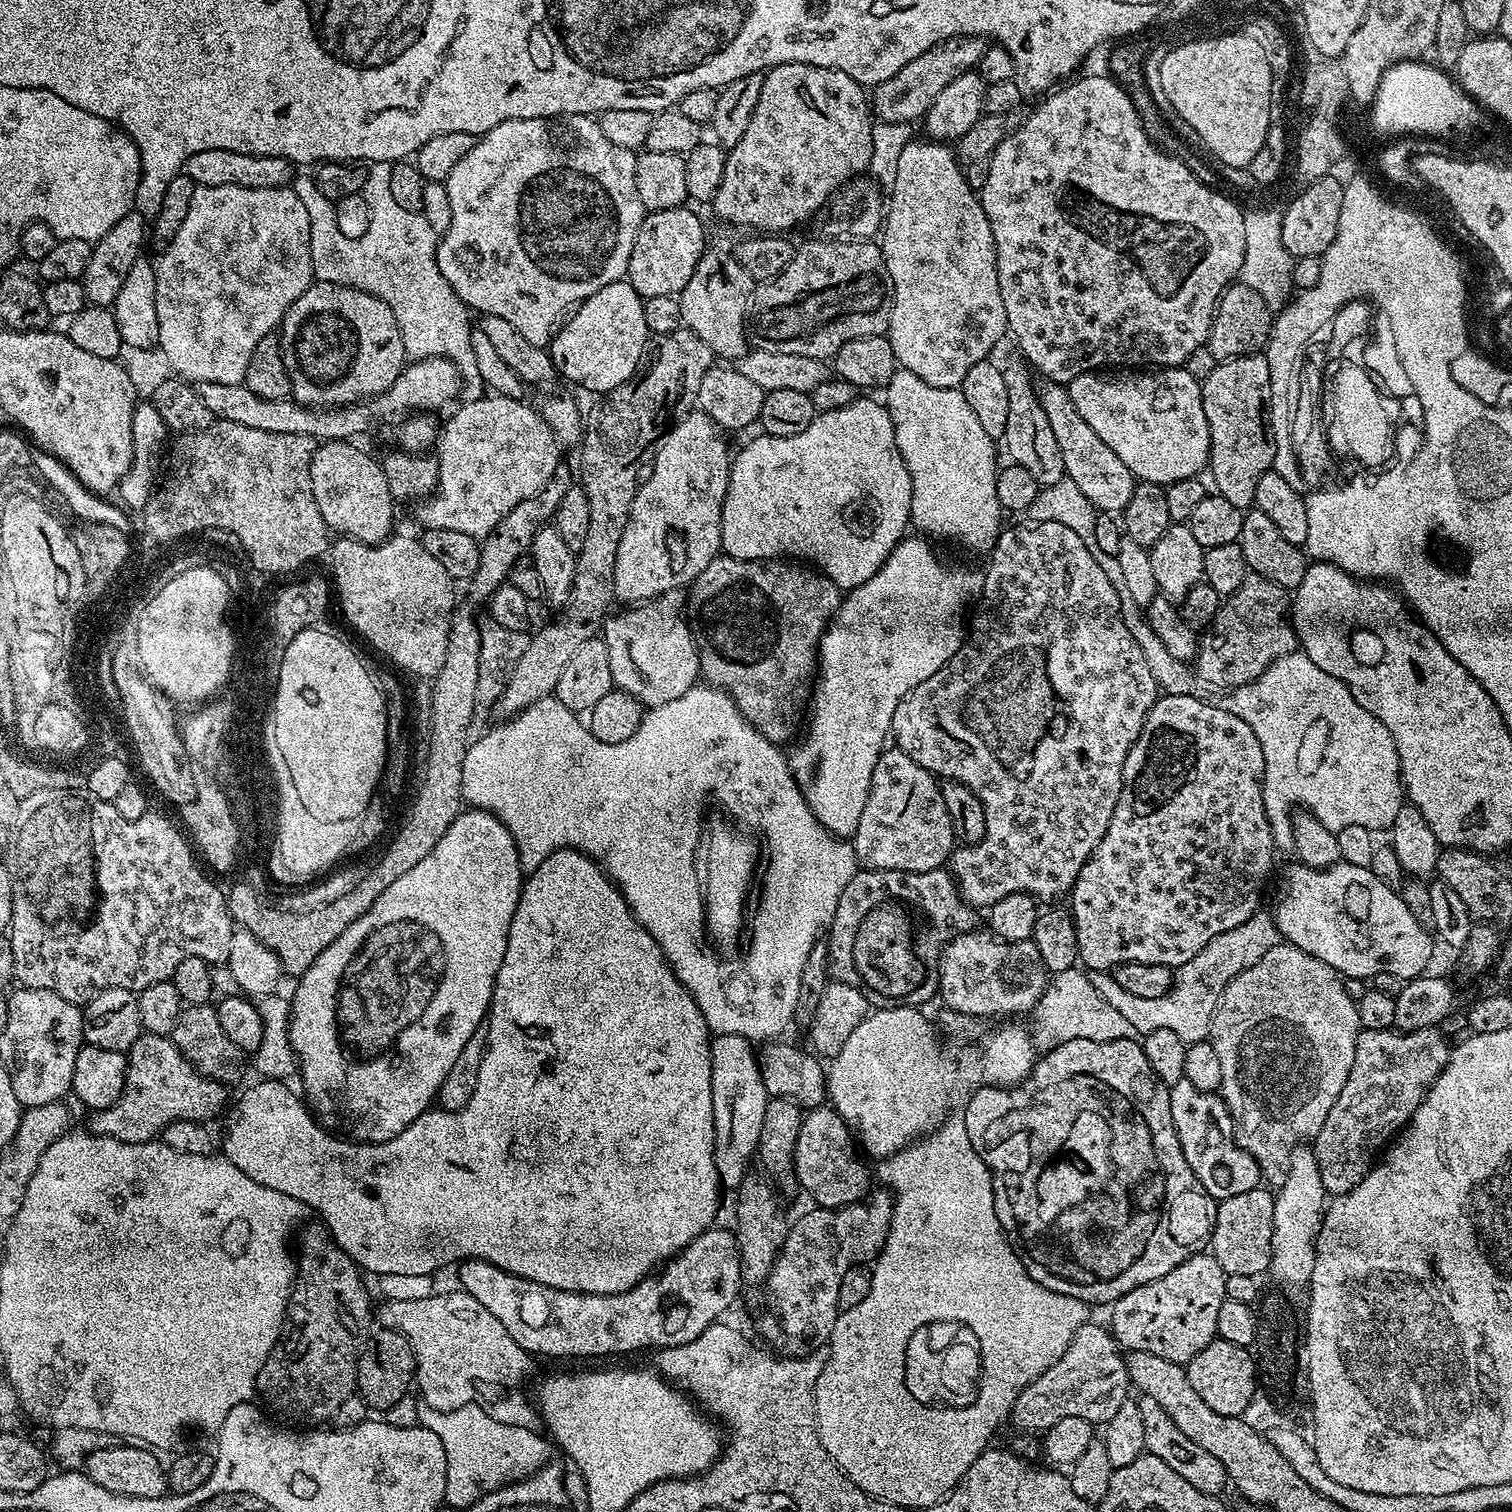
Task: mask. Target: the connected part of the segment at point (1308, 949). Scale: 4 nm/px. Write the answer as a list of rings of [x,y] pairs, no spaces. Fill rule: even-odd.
[[[1293,862],[1281,874],[1280,885],[1276,888],[1274,928],[1287,943],[1326,962],[1326,966],[1344,978],[1353,976],[1356,980],[1364,980],[1367,976],[1389,972],[1397,976],[1400,982],[1407,982],[1415,976],[1425,975],[1432,960],[1433,933],[1420,924],[1414,914],[1410,914],[1410,906],[1402,902],[1399,891],[1386,886],[1386,882],[1379,880],[1371,867],[1363,868],[1347,862],[1337,862],[1328,868],[1311,868],[1308,864]]]

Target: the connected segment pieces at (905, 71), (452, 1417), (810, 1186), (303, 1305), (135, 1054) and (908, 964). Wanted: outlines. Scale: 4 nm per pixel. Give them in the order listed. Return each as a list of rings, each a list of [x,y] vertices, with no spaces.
[[[951,36],[949,40],[938,42],[926,50],[926,54],[918,54],[914,62],[906,62],[894,78],[886,78],[886,82],[875,85],[870,92],[870,107],[877,121],[886,123],[904,123],[919,121],[926,110],[930,110],[930,102],[938,98],[938,94],[958,78],[958,74],[973,71],[979,65],[982,54],[986,54],[989,41],[983,36]]]
[[[421,1402],[418,1406],[418,1418],[423,1427],[438,1434],[442,1450],[446,1450],[444,1504],[447,1507],[471,1509],[472,1504],[488,1492],[532,1476],[550,1460],[549,1441],[540,1432],[498,1422],[498,1418],[490,1418],[490,1414],[486,1414],[486,1410],[478,1404],[467,1404],[443,1412]]]
[[[821,1106],[818,1108],[809,1108],[804,1112],[804,1121],[802,1126],[798,1130],[798,1138],[796,1139],[796,1183],[801,1189],[805,1188],[810,1195],[813,1196],[815,1203],[821,1208],[841,1208],[847,1204],[858,1204],[861,1203],[869,1195],[870,1187],[868,1188],[868,1176],[870,1180],[870,1168],[864,1165],[865,1157],[861,1155],[858,1151],[857,1141],[854,1139],[854,1133],[851,1128],[849,1128],[848,1123],[843,1120],[837,1113],[835,1108],[831,1106]]]
[[[315,1222],[305,1223],[299,1229],[298,1240],[300,1236],[300,1256],[298,1252],[298,1259],[294,1264],[294,1279],[292,1282],[292,1291],[288,1293],[288,1311],[284,1314],[284,1328],[280,1331],[278,1342],[274,1346],[274,1350],[270,1350],[270,1354],[266,1358],[266,1362],[262,1366],[262,1370],[256,1379],[256,1391],[259,1399],[264,1399],[270,1407],[276,1412],[281,1412],[284,1416],[289,1416],[292,1420],[297,1420],[297,1425],[300,1426],[320,1426],[325,1422],[331,1421],[332,1416],[338,1410],[338,1406],[342,1406],[342,1402],[346,1402],[346,1398],[350,1398],[357,1391],[356,1387],[356,1371],[358,1370],[358,1362],[360,1361],[360,1349],[364,1347],[369,1335],[370,1329],[374,1324],[374,1304],[372,1308],[372,1300],[368,1297],[368,1288],[364,1285],[365,1277],[362,1275],[361,1269],[356,1267],[349,1256],[343,1252],[336,1244],[336,1239],[331,1232],[324,1227],[323,1223]]]
[[[144,1032],[126,1055],[128,1077],[124,1089],[114,1106],[91,1117],[93,1120],[90,1128],[95,1135],[109,1136],[131,1144],[144,1144],[148,1140],[156,1140],[164,1128],[174,1122],[212,1122],[220,1111],[225,1111],[229,1103],[229,1089],[217,1080],[201,1076],[195,1066],[180,1053],[171,1038]]]
[[[947,867],[926,870],[925,872],[903,872],[902,870],[874,870],[864,868],[857,870],[854,878],[846,882],[846,890],[842,890],[842,898],[838,898],[838,910],[834,910],[834,918],[826,932],[828,946],[828,970],[832,980],[841,980],[850,986],[854,986],[865,996],[873,1009],[877,1008],[911,1008],[924,1006],[931,996],[937,995],[940,987],[940,953],[944,951],[944,945],[961,932],[970,932],[977,927],[977,909],[968,904],[960,895],[960,889],[956,886],[956,878]]]

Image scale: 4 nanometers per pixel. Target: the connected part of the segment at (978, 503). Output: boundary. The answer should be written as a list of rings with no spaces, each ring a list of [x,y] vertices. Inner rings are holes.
[[[900,368],[883,389],[882,400],[894,422],[894,438],[898,442],[898,450],[906,462],[906,470],[910,470],[911,527],[933,541],[949,540],[952,544],[961,544],[968,552],[991,553],[1002,531],[1002,509],[996,485],[998,444],[990,434],[986,434],[986,430],[982,430],[978,417],[974,410],[970,410],[960,389],[930,386],[922,382],[918,374],[910,374],[910,370]]]

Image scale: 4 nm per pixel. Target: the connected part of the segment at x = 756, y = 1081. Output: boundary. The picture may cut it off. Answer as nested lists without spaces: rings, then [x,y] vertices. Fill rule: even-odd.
[[[726,1033],[717,1035],[712,1040],[712,1101],[714,1102],[714,1130],[716,1131],[716,1165],[721,1181],[725,1185],[739,1185],[749,1171],[748,1163],[753,1163],[760,1146],[762,1134],[762,1118],[766,1118],[766,1106],[770,1099],[766,1086],[762,1082],[760,1062],[757,1053],[752,1052],[753,1045],[738,1034]]]

